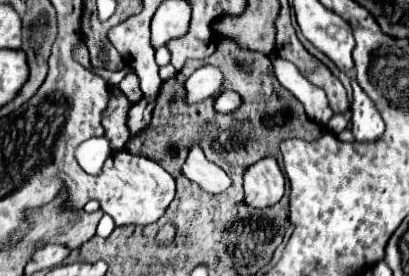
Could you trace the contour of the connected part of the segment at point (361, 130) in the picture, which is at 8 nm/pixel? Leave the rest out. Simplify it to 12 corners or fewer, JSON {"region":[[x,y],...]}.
{"region":[[350,70],[352,134],[358,142],[382,136],[384,122]]}

